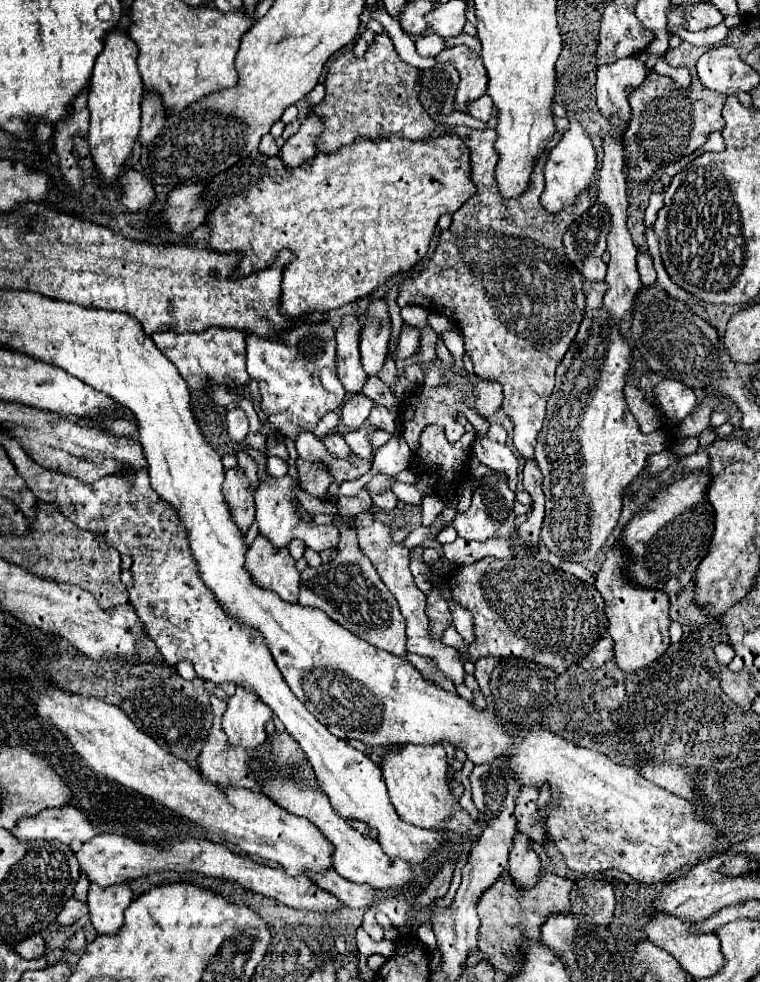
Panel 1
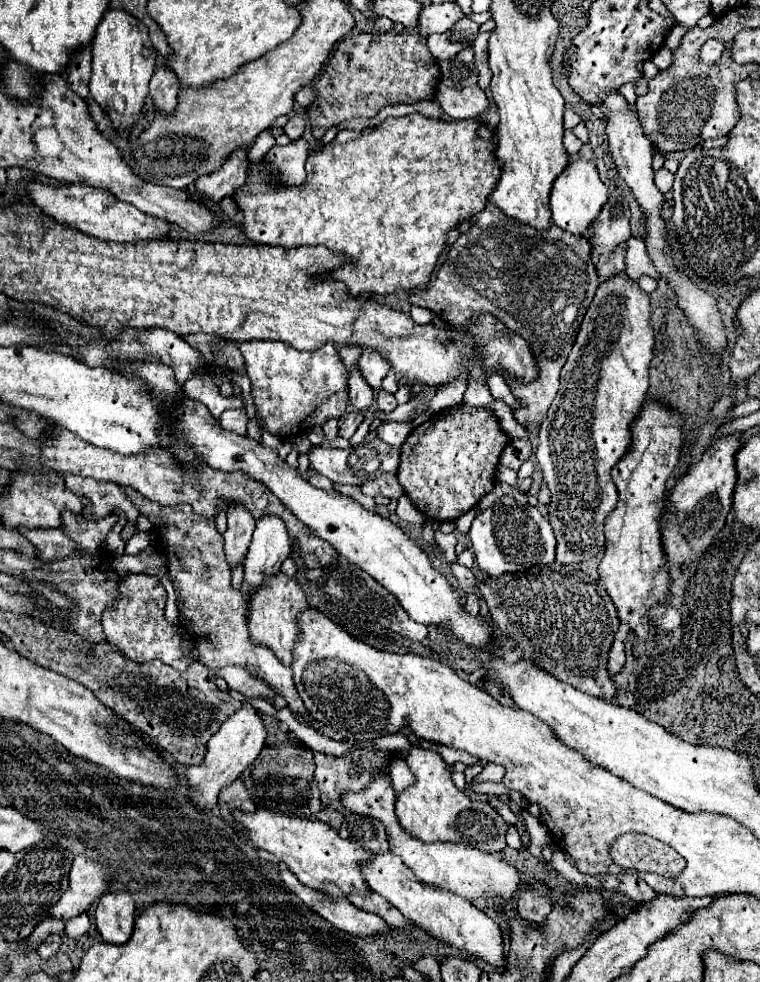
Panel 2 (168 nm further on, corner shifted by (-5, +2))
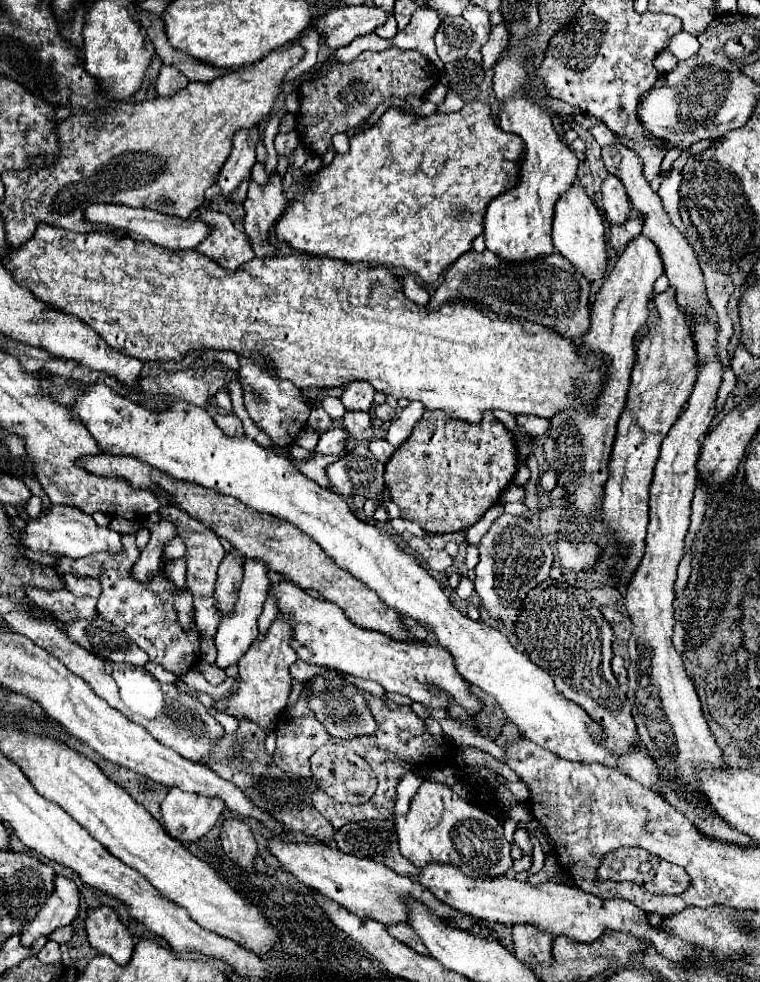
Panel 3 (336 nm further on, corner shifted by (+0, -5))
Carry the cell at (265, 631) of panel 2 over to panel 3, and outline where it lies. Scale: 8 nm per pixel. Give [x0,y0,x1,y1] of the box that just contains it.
[227,613,297,731]

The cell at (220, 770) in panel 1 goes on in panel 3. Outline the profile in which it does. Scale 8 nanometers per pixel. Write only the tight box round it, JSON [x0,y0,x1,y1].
[221,817,257,871]

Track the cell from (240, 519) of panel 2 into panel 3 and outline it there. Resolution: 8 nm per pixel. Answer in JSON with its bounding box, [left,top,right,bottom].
[215,549,245,615]

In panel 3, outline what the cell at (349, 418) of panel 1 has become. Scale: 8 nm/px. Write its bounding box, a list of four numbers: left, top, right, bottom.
[315,429,347,455]

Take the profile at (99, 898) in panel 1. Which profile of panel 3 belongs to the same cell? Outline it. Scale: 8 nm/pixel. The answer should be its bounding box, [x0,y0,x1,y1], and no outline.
[85,907,133,965]

